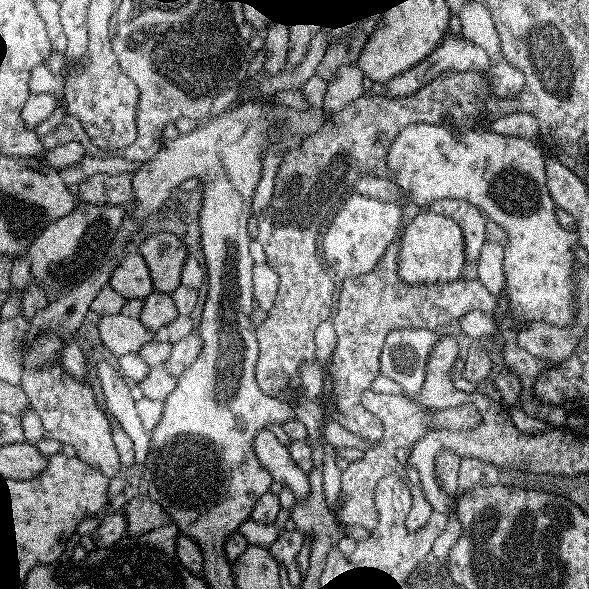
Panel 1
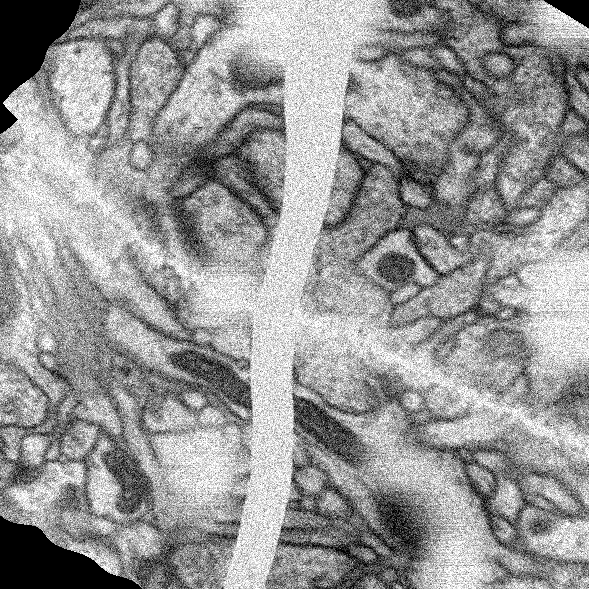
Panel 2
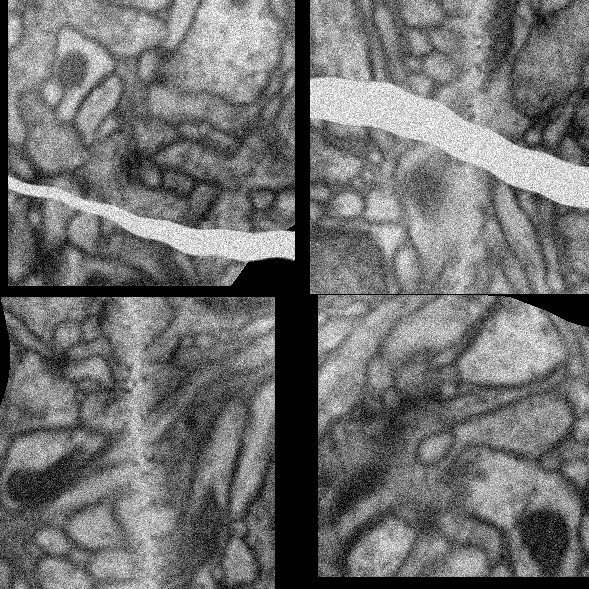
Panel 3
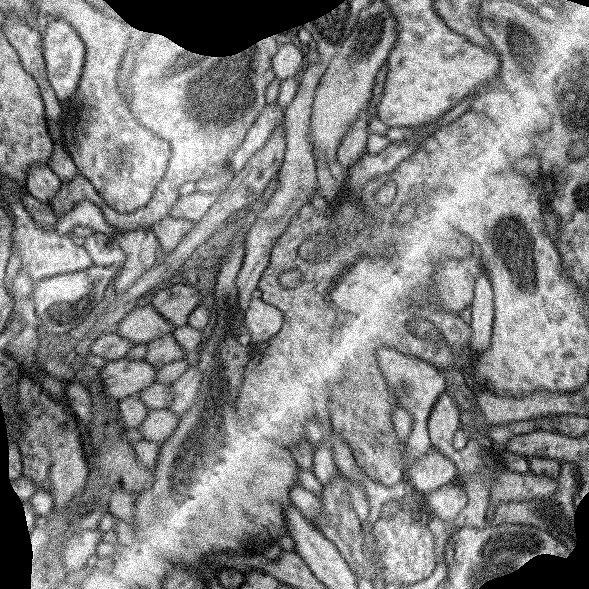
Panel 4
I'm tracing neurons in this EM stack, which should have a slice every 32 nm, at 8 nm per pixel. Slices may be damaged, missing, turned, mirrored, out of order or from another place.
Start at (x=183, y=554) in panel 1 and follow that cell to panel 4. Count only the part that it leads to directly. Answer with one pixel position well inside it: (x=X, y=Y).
(x=186, y=583)

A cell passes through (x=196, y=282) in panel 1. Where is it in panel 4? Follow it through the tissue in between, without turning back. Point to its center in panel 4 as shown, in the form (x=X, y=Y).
(x=200, y=319)

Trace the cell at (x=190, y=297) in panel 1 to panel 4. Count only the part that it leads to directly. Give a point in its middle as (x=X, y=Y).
(x=191, y=338)

